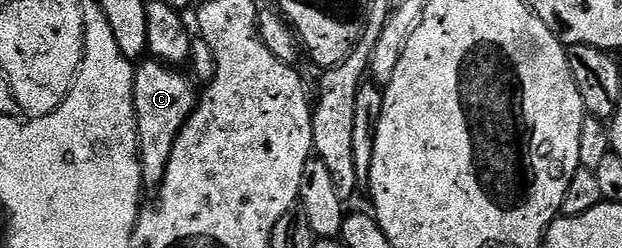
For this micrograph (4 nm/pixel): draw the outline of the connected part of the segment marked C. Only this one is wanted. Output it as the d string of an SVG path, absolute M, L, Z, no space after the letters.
M151 58L145 59L135 69L132 89L140 143L140 178L145 189L159 189L174 150L174 142L198 103L198 88L196 92L195 86L180 72L183 71L179 67L161 64L159 60Z

